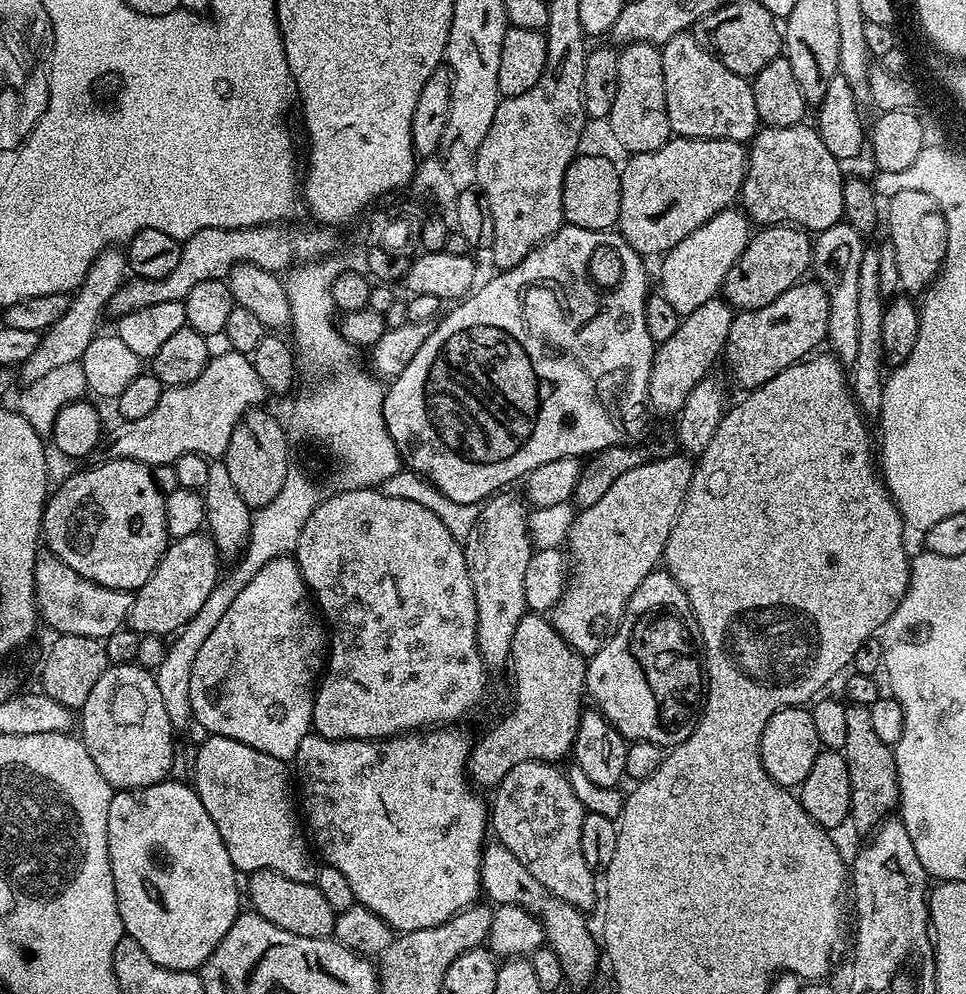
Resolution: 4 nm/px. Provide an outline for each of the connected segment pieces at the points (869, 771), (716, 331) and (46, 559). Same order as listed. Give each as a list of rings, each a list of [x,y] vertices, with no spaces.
[[[848,704],[846,710],[846,746],[842,749],[846,758],[847,769],[850,775],[851,810],[849,812],[850,824],[856,831],[869,835],[879,827],[880,821],[885,819],[899,805],[900,784],[897,781],[897,762],[893,747],[882,742],[874,731],[870,719],[870,707],[866,704]]]
[[[713,298],[698,310],[687,313],[681,319],[677,332],[666,341],[658,344],[656,356],[652,359],[652,387],[650,389],[650,408],[653,413],[661,412],[669,418],[675,417],[682,410],[690,390],[699,380],[705,379],[716,359],[721,359],[724,345],[730,334],[734,309],[727,300]]]
[[[51,554],[37,559],[34,570],[34,603],[38,616],[53,628],[53,633],[66,636],[95,636],[107,638],[118,629],[125,627],[128,612],[132,608],[133,593],[103,588],[70,570],[66,562]]]

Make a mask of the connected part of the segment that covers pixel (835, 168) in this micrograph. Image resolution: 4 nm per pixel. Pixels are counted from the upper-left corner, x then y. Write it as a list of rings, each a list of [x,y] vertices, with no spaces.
[[[801,122],[785,128],[761,127],[750,141],[748,148],[748,166],[744,169],[744,181],[740,187],[738,197],[743,211],[749,221],[760,226],[773,224],[790,224],[799,226],[809,233],[819,234],[830,226],[844,220],[844,207],[842,206],[842,190],[844,189],[845,173],[840,173],[841,161],[826,150],[826,142],[822,142],[820,133],[815,127]]]

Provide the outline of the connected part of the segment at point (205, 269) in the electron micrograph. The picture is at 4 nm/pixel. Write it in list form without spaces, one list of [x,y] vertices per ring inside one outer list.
[[[283,223],[257,224],[255,228],[207,228],[198,230],[180,245],[178,266],[161,280],[132,278],[110,298],[108,312],[119,318],[130,310],[142,310],[142,306],[154,306],[158,302],[183,302],[198,286],[198,282],[224,280],[236,264],[253,264],[267,272],[287,273],[297,262],[319,262],[331,255],[336,244],[333,229],[328,226],[312,228],[283,228]]]

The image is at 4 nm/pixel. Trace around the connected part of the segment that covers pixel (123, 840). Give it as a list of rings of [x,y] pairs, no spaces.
[[[167,778],[145,788],[117,791],[110,802],[110,818],[106,818],[106,838],[118,914],[126,935],[134,938],[158,966],[183,972],[200,969],[240,915],[242,888],[236,885],[238,873],[226,854],[226,842],[218,834],[214,818],[206,814],[195,787]]]

